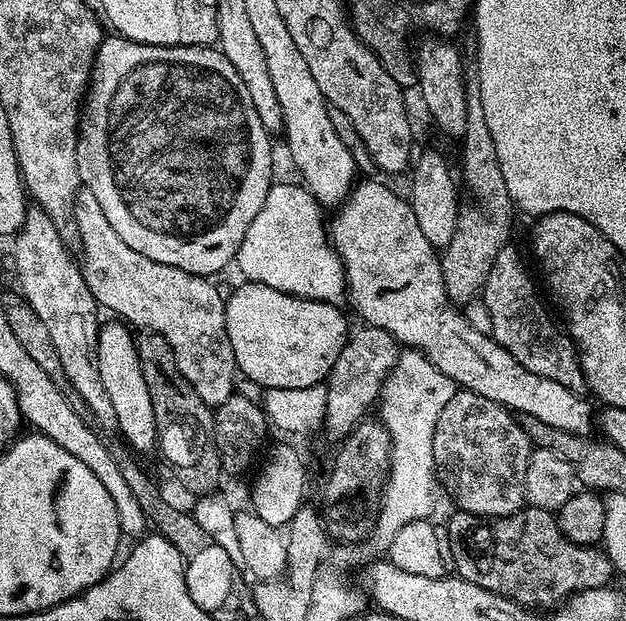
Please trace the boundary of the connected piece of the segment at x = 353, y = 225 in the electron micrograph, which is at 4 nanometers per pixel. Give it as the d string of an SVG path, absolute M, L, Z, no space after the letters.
M363 178L352 187L348 197L343 201L339 212L329 220L329 239L347 274L347 292L357 315L364 325L385 330L400 345L420 352L420 354L441 374L445 374L460 389L481 394L502 408L509 408L516 414L533 414L557 430L565 430L574 436L588 435L591 428L591 408L582 399L580 393L553 382L553 378L541 378L533 370L525 370L509 350L505 350L490 335L482 333L467 321L466 315L451 301L445 290L443 265L440 253L421 234L417 226L417 214L413 214L410 203L403 200L391 188L386 188L375 178Z

